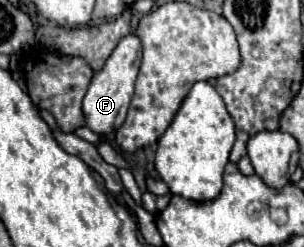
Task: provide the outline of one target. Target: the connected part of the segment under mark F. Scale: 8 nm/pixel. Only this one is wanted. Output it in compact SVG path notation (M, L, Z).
M131 32L117 44L113 54L105 62L103 70L99 70L93 76L93 80L89 84L89 90L85 94L85 100L83 100L83 114L85 114L87 126L95 134L109 136L109 134L113 134L121 128L121 124L127 116L129 102L133 98L133 86L135 86L135 78L139 74L141 56L143 56L143 46L139 44L139 36L135 36L135 32Z

